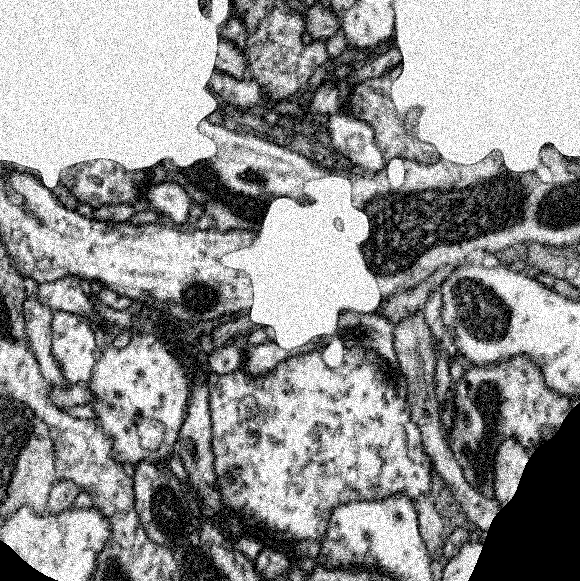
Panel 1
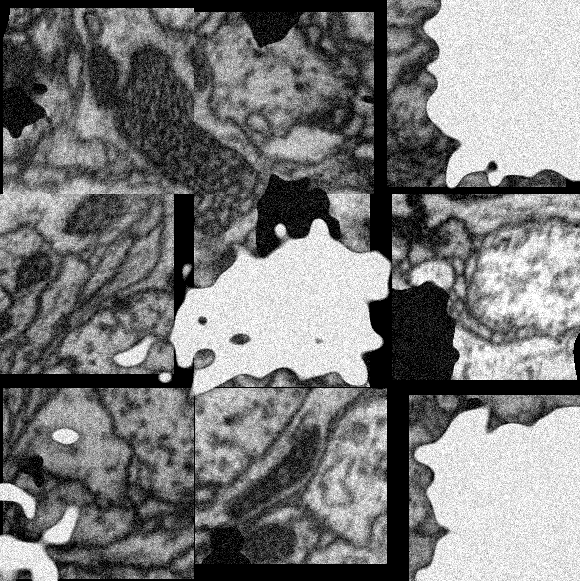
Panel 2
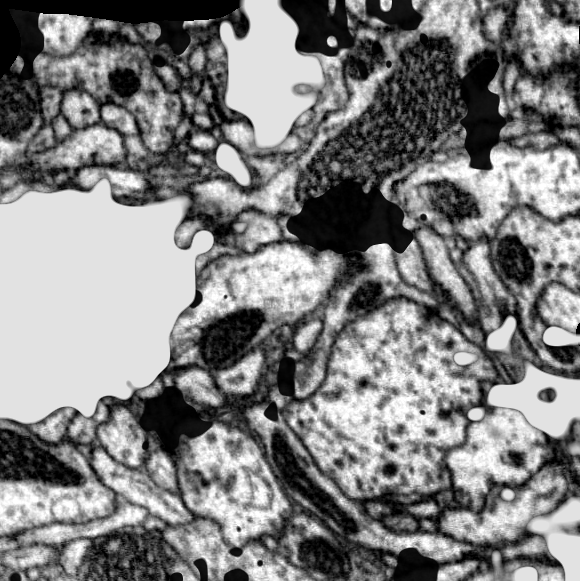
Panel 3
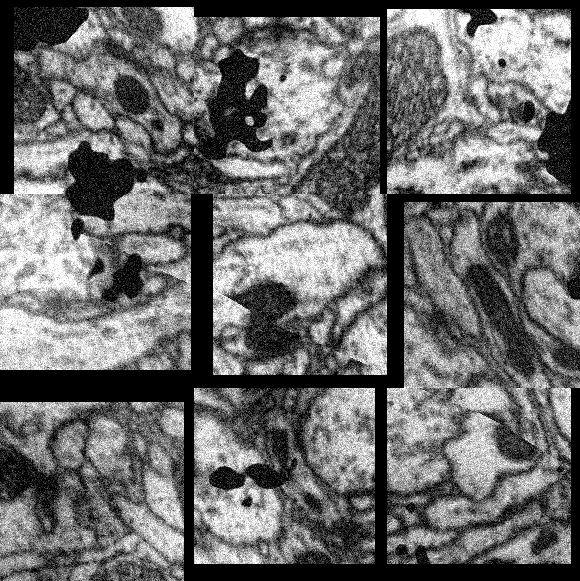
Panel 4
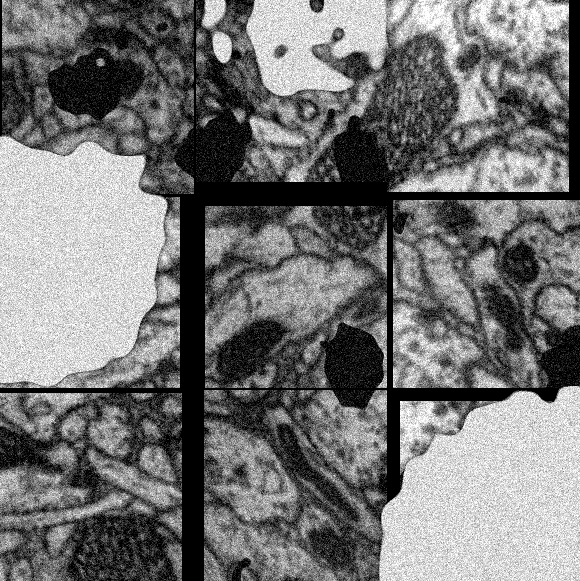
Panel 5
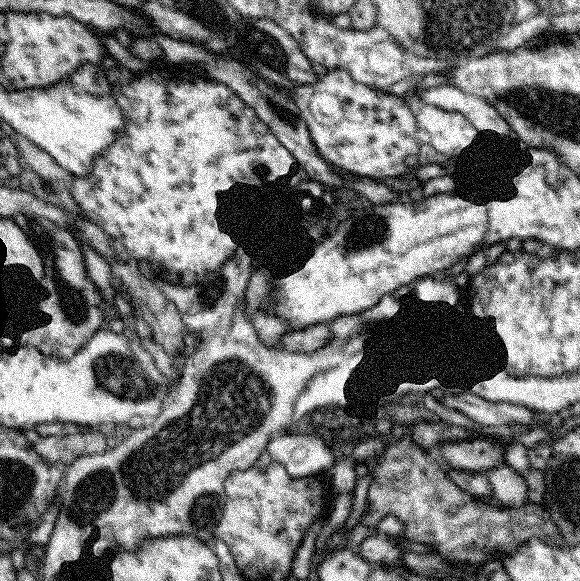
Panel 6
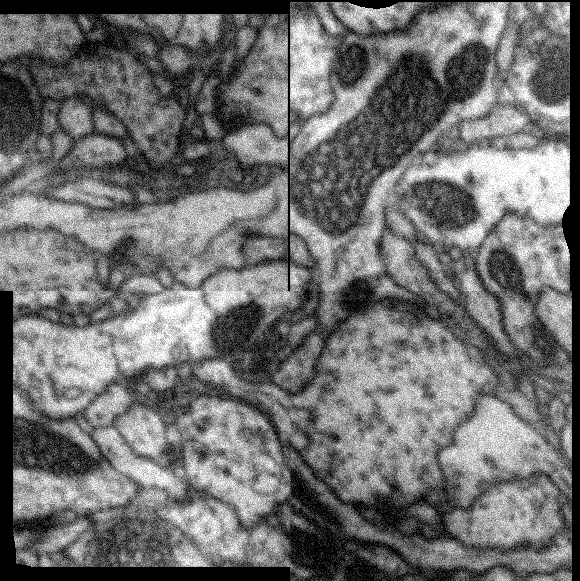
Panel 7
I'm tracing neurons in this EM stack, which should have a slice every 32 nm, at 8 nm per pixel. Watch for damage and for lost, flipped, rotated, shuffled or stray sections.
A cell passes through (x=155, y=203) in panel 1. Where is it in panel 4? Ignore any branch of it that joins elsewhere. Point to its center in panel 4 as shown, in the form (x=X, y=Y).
(x=146, y=249)

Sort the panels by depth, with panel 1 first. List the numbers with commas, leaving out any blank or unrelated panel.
1, 6, 7, 2, 3, 5, 4

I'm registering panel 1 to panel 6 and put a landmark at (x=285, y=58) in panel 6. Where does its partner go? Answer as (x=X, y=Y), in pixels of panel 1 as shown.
(x=155, y=501)

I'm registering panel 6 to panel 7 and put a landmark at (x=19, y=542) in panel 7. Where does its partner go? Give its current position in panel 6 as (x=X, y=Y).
(x=578, y=20)

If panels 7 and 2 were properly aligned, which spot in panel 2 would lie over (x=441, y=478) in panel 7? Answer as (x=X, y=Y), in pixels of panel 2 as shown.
(x=129, y=474)

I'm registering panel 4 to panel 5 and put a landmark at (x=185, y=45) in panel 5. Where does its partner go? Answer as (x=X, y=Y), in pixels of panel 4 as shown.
(x=183, y=82)

